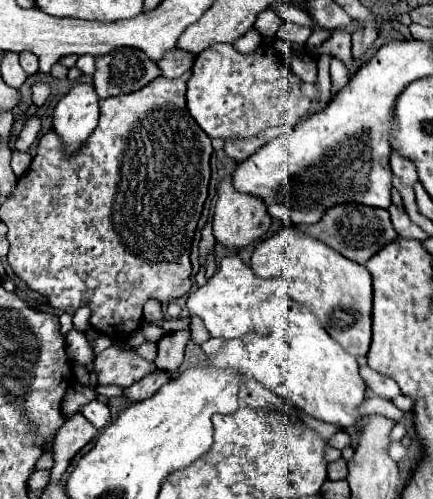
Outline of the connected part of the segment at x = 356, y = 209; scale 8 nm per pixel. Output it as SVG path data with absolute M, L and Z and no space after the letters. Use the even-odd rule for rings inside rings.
M341 203L337 207L331 207L329 211L325 211L325 215L309 227L299 227L305 235L309 237L317 237L319 241L323 241L325 245L333 247L337 253L345 255L347 259L355 261L355 263L365 263L371 255L375 255L383 245L391 243L397 233L393 229L391 217L387 209L375 209L375 207L361 207L361 205L353 205L353 203Z

